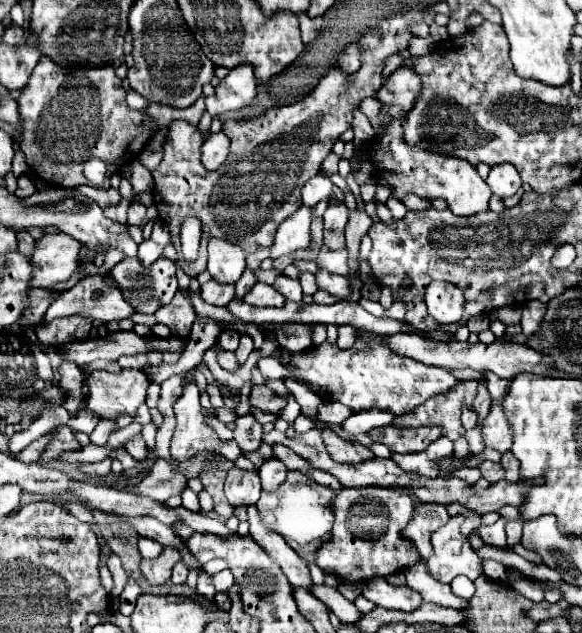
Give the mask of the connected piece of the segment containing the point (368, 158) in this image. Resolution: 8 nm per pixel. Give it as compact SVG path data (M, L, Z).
M366 97L360 101L360 111L370 119L376 135L372 141L372 147L364 155L352 157L352 167L356 167L354 179L362 187L368 181L374 183L386 183L392 189L392 195L396 199L402 199L404 195L418 195L426 199L442 197L448 201L450 211L454 215L474 215L488 209L488 199L492 197L490 187L486 181L478 175L476 167L472 163L466 163L462 159L440 155L434 151L426 151L422 147L412 147L404 141L404 117L400 115L396 119L390 119L386 125L380 121L380 113L386 109L386 105L378 97Z

